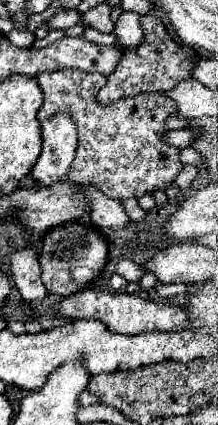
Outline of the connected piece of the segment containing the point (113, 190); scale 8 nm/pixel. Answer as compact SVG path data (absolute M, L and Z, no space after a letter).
M79 69L39 73L37 81L45 97L43 107L39 109L39 121L51 119L57 113L67 113L77 125L79 143L77 143L75 159L67 173L71 181L77 181L81 185L93 185L107 197L119 199L119 201L129 199L129 197L143 197L145 193L153 193L153 191L165 191L169 185L175 183L179 171L183 169L183 163L179 159L179 147L167 145L163 141L165 133L169 131L165 127L165 119L171 115L181 115L179 111L175 111L175 101L171 101L169 97L163 97L163 93L143 93L143 95L123 97L119 101L103 105L97 101L97 93L101 85L107 83L107 77L103 77L101 73L85 73Z

